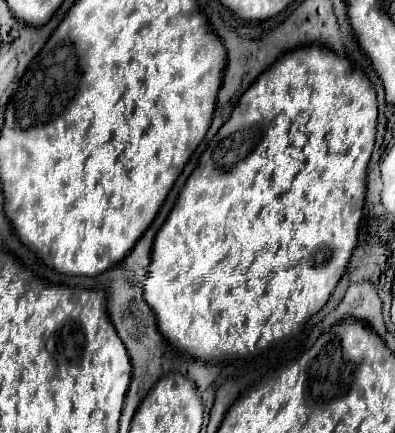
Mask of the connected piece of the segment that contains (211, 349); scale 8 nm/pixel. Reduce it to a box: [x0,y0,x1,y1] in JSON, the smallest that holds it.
[144,45,378,361]

